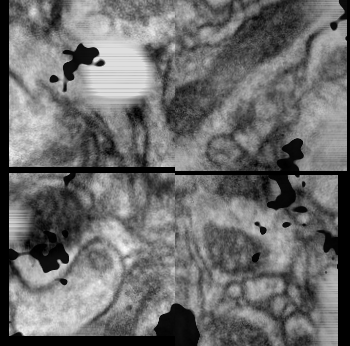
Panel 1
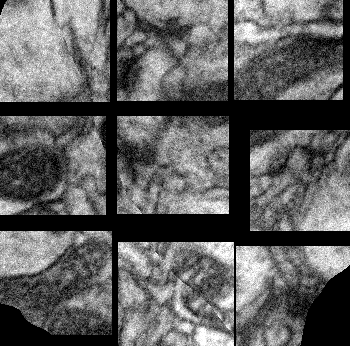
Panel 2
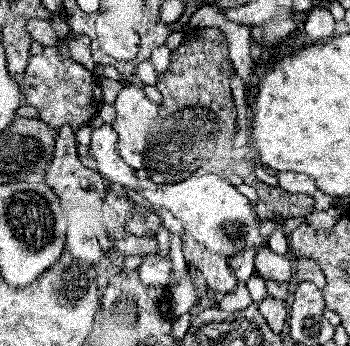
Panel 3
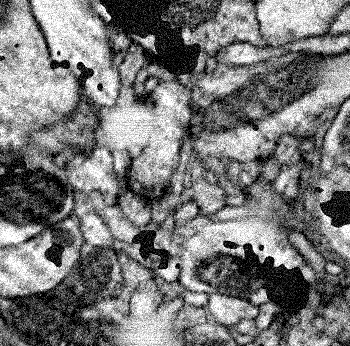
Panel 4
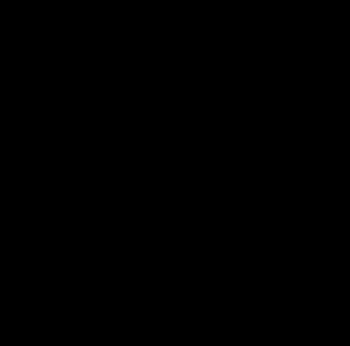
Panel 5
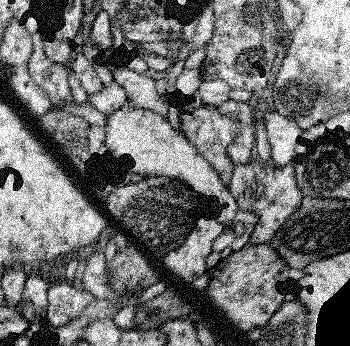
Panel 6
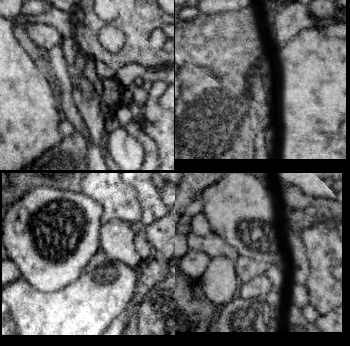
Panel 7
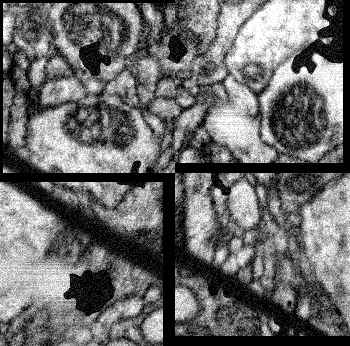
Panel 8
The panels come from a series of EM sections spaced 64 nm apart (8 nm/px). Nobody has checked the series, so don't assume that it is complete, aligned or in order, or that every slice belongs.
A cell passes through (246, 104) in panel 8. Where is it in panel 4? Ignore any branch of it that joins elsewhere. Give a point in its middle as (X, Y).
(95, 231)

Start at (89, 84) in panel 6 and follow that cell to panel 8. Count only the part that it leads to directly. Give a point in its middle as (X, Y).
(66, 89)

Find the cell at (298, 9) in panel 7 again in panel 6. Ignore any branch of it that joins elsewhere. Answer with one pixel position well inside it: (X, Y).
(12, 283)

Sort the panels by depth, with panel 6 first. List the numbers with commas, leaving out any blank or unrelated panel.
6, 3, 7, 8, 1, 2, 4

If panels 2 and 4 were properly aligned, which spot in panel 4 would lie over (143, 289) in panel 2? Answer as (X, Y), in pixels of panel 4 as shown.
(146, 269)

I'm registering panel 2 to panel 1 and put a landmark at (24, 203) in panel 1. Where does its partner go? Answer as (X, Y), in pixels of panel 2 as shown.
(7, 147)

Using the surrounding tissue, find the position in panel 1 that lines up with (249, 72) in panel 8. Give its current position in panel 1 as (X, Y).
(100, 260)

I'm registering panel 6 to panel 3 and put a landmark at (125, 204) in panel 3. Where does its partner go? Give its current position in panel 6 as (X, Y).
(222, 157)

